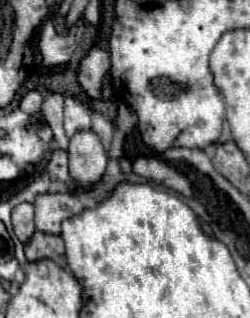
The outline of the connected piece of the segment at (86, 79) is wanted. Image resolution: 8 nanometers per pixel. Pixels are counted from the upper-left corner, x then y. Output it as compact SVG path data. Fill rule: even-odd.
M90 47L90 51L84 55L78 67L78 83L80 89L90 97L90 99L100 99L100 85L102 77L110 69L110 55L102 51L100 47Z

